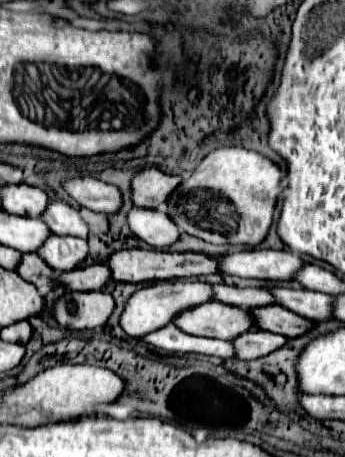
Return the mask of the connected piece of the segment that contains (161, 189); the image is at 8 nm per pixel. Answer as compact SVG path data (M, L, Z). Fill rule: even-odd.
M148 169L132 181L132 201L140 209L158 209L170 197L170 193L182 183L182 177L162 173L160 169Z

